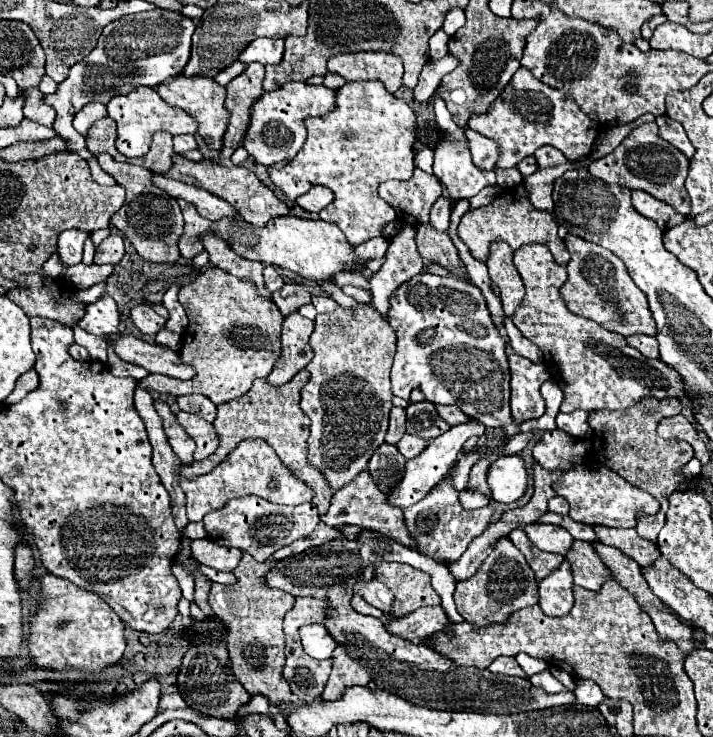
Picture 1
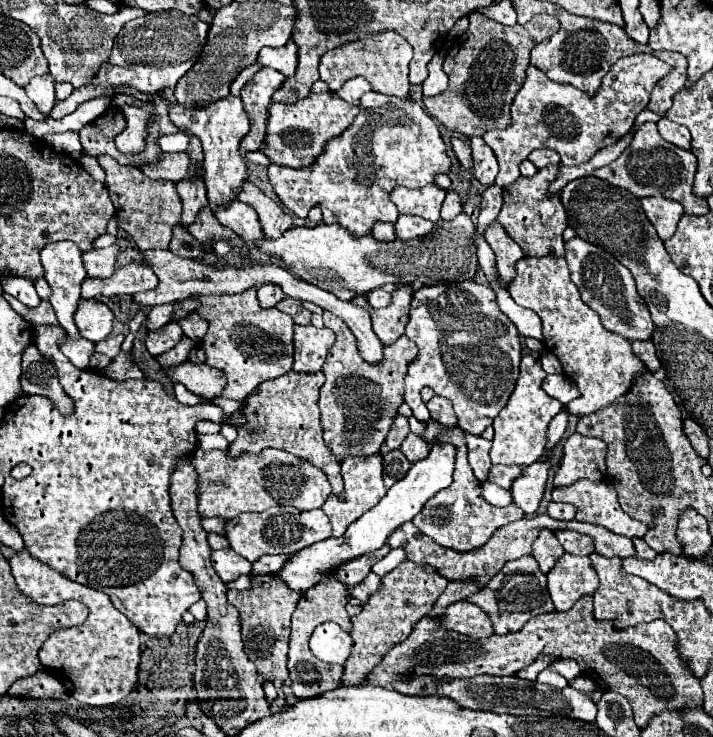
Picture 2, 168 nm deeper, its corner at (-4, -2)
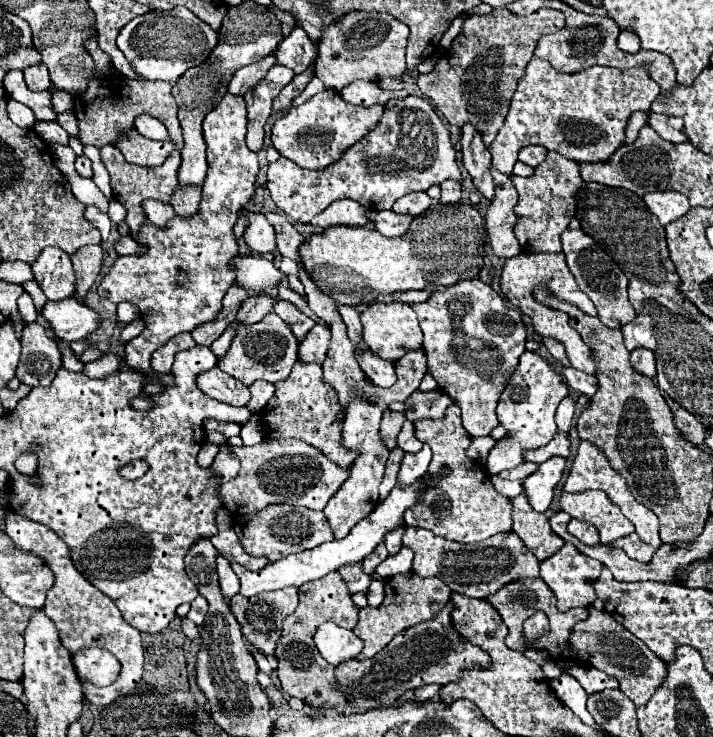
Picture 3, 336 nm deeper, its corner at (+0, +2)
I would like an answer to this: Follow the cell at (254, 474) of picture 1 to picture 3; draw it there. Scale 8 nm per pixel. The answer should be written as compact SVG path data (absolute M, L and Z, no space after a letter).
M263 440L255 446L229 446L239 458L241 470L235 480L219 488L219 500L225 510L235 516L255 514L269 504L305 506L311 510L323 510L339 484L349 476L349 468L339 468L317 448L301 440Z

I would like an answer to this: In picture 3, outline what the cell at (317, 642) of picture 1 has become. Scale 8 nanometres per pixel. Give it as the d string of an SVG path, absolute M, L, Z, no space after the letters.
M325 622L315 632L315 646L327 662L339 666L345 660L355 658L361 652L363 642L355 636L353 630L345 630L333 622Z

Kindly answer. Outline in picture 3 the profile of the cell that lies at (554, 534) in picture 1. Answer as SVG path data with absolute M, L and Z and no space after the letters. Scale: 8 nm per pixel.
M571 520L567 524L567 532L571 536L575 536L581 544L587 544L587 546L599 544L599 534L597 534L597 528L593 524L585 524L581 520Z

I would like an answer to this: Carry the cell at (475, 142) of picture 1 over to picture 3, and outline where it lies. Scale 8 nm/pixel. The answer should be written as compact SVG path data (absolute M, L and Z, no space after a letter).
M463 126L461 138L461 152L463 152L463 166L471 174L475 188L491 200L493 196L493 176L491 176L491 154L485 148L479 132L473 126Z

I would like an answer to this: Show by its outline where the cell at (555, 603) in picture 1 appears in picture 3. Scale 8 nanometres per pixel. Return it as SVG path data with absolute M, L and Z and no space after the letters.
M563 544L563 548L559 548L553 556L549 556L547 560L541 562L541 578L545 580L545 584L553 590L555 598L557 598L557 608L561 612L569 610L569 608L577 608L577 606L589 606L595 602L595 590L593 590L593 582L599 578L601 572L601 564L593 558L587 558L585 554L581 554L573 544Z

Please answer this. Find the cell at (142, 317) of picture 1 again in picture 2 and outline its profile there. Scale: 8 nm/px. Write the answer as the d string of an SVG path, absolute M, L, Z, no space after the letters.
M165 324L161 330L157 332L149 332L147 334L147 350L149 354L155 358L163 352L169 352L171 348L175 348L175 344L183 338L183 330L179 328L179 324Z

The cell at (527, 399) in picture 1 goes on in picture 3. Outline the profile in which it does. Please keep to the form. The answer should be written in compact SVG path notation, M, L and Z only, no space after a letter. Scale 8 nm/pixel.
M523 352L519 366L513 372L497 404L499 424L509 434L501 438L489 452L489 460L487 460L489 474L499 474L503 470L515 468L517 464L523 462L525 452L537 450L553 440L553 436L557 434L555 410L565 396L567 396L567 384L561 378L561 374L555 372L537 352Z

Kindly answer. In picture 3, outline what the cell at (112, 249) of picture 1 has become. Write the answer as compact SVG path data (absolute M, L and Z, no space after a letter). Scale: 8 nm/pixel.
M101 244L97 246L83 246L79 252L71 256L73 268L75 268L75 278L77 278L77 290L75 298L83 298L87 290L95 284L101 268L103 268L103 248Z

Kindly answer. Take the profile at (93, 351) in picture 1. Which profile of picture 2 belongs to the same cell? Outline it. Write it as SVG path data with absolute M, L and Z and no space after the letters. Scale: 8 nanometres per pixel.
M65 240L63 242L51 242L41 250L41 264L45 270L45 280L51 288L49 302L53 304L61 326L65 328L65 332L71 338L79 338L79 330L73 324L73 312L75 312L75 306L81 298L81 282L87 278L87 272L85 272L83 262L81 262L81 254L83 252L79 252L79 248L75 248L75 244L65 242Z

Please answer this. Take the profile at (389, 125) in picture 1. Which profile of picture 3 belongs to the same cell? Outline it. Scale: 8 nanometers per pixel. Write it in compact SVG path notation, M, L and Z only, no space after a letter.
M407 96L401 100L389 100L385 104L385 120L379 120L377 126L363 136L359 142L355 142L351 148L347 148L341 158L333 164L329 164L323 170L303 170L297 164L293 164L287 158L279 158L277 162L269 164L267 172L267 188L271 192L273 202L295 222L311 222L319 212L323 212L331 202L341 198L351 198L365 206L367 210L391 210L393 202L409 192L425 192L433 184L441 184L443 180L457 180L463 182L461 170L455 162L455 150L449 140L449 130L439 120L433 106L419 96Z

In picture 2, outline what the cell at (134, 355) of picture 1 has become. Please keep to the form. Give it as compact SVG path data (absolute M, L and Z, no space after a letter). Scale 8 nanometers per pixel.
M183 362L167 372L173 380L179 380L185 384L187 390L193 394L205 398L205 400L215 400L223 394L225 388L225 376L223 372L207 366L207 364L191 364Z

